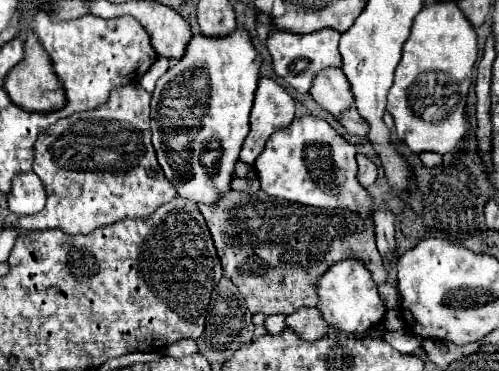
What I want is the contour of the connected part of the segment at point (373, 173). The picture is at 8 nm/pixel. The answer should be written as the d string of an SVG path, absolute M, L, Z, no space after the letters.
M358 155L358 167L358 181L364 187L370 187L378 177L378 167L366 155Z

